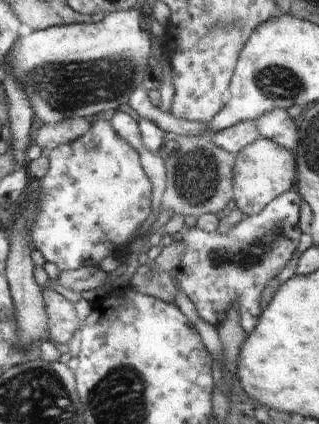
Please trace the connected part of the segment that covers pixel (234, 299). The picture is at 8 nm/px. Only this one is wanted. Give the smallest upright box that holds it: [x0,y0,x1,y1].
[173,189,303,334]

